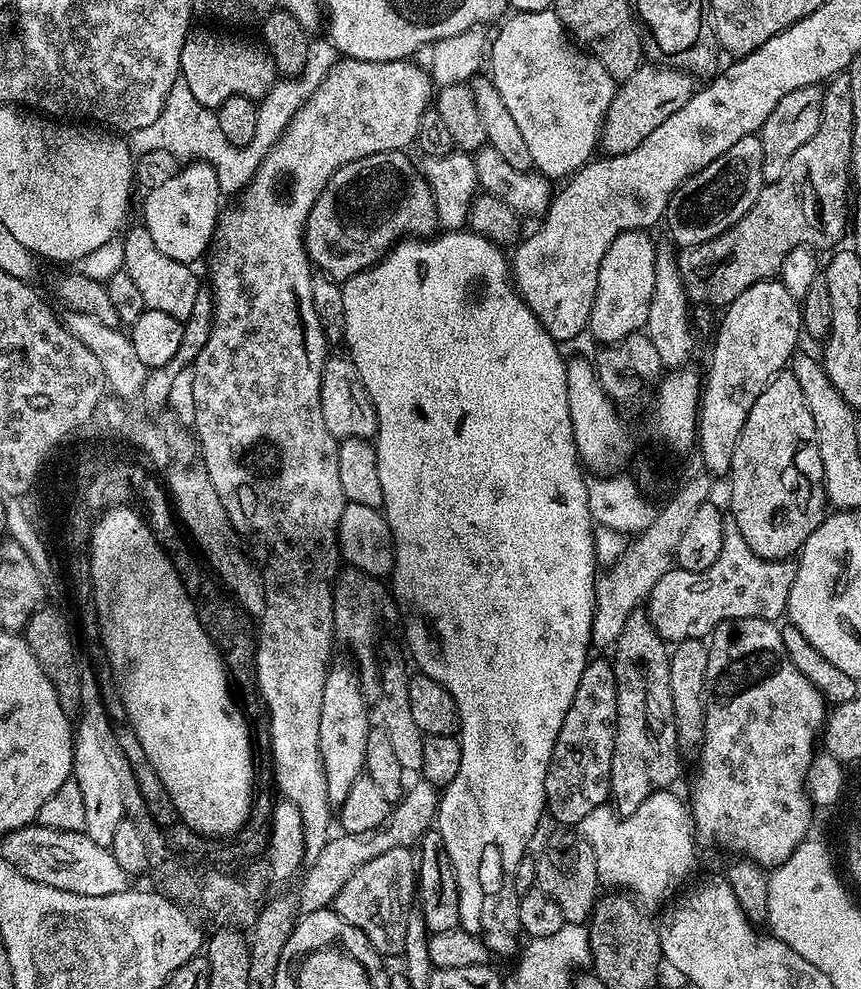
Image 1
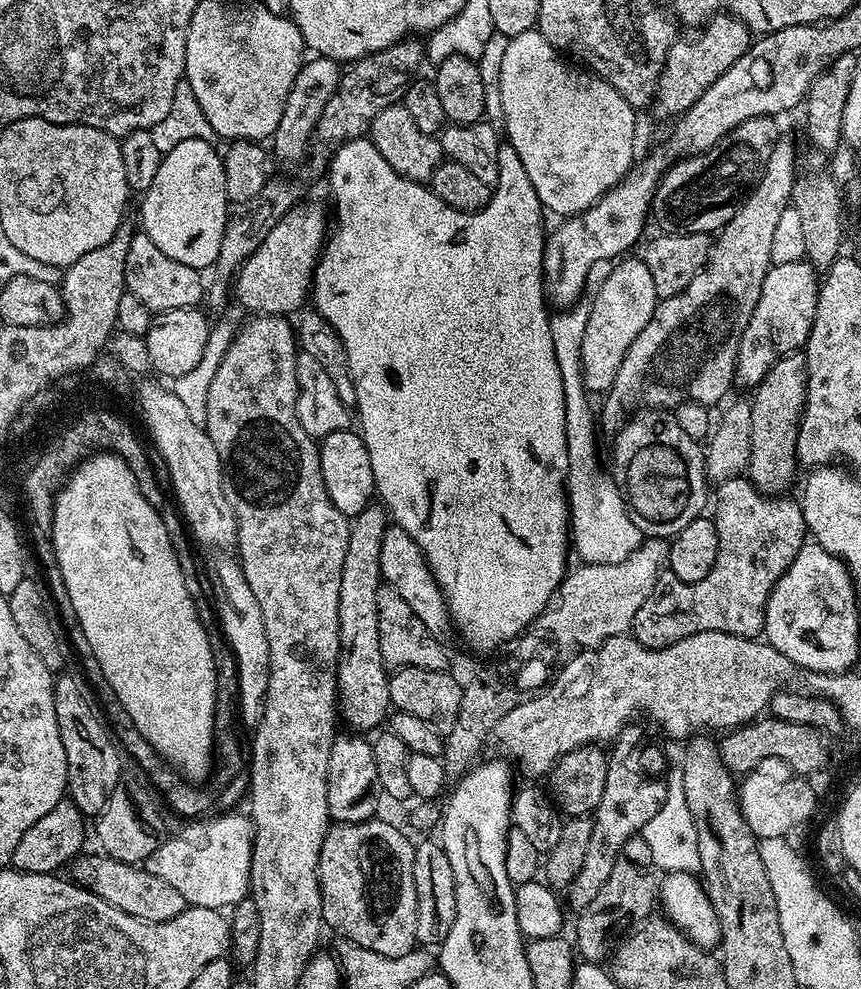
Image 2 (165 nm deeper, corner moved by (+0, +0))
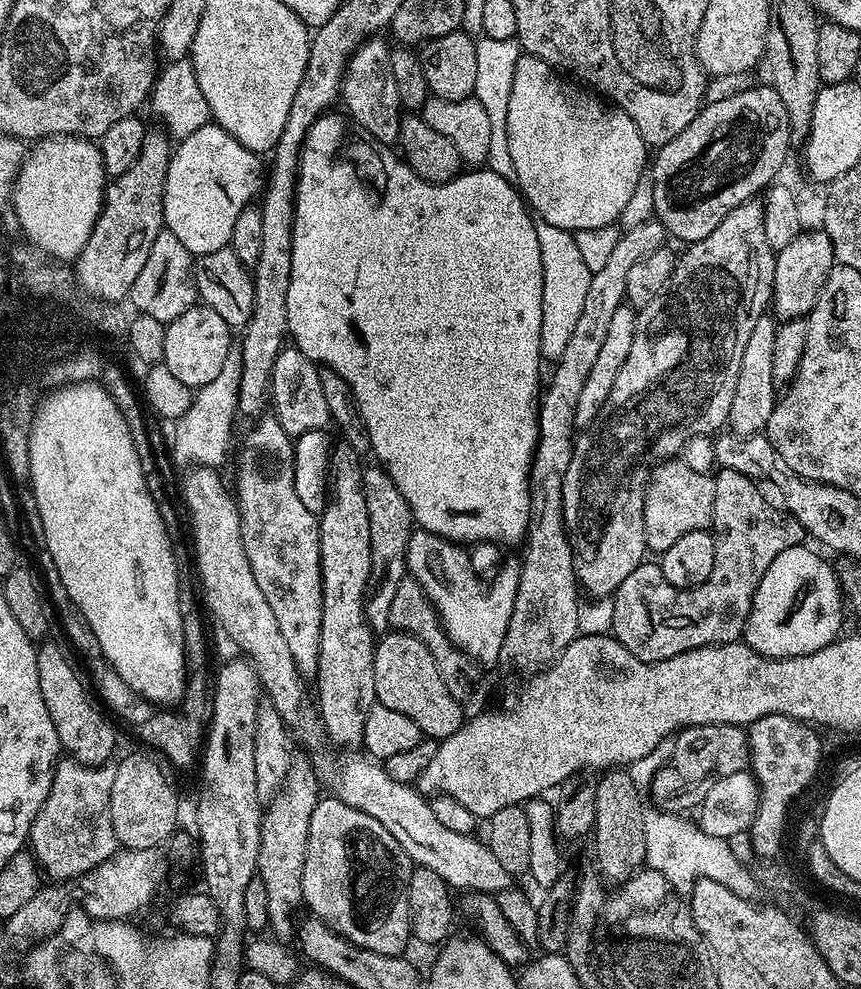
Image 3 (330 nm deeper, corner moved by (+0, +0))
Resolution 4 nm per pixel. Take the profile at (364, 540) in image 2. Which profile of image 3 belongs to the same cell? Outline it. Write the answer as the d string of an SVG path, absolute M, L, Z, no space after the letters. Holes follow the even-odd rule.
M379 466L365 467L362 472L362 486L366 494L366 514L370 514L370 578L364 601L364 613L373 633L383 634L390 628L390 605L398 582L402 582L408 570L406 546L414 531L412 511L402 498L398 486L390 474Z

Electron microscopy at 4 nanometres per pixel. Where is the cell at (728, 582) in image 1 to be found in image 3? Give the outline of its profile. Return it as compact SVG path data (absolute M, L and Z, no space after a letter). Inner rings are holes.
M720 468L714 476L714 514L712 515L711 534L716 539L716 553L714 554L714 570L710 570L710 578L706 578L706 582L702 582L702 586L697 588L679 588L678 586L670 586L670 582L666 582L666 578L662 574L659 563L645 562L639 564L634 570L630 570L630 574L626 574L626 578L617 587L614 595L611 597L613 602L613 624L611 635L616 637L618 642L622 642L622 646L626 646L626 650L630 650L630 654L634 654L634 658L642 658L642 662L653 664L654 662L662 662L666 658L674 658L683 652L689 652L695 648L705 648L708 644L734 644L737 643L744 635L744 627L748 621L750 614L750 606L754 602L754 590L758 590L758 582L762 582L762 574L766 574L766 570L770 570L770 562L774 562L774 558L778 558L778 554L782 554L782 550L792 548L795 544L801 543L805 539L806 533L804 528L794 517L785 514L775 503L768 504L766 497L760 493L761 485L757 481L751 480L746 474L738 474L736 470L729 468Z

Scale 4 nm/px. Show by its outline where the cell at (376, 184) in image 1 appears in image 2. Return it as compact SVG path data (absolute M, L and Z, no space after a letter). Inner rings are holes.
M297 202L273 226L270 234L262 238L258 250L235 273L235 303L237 300L242 307L249 308L249 313L287 317L288 312L299 313L309 303L312 274L330 235L330 216L324 213L322 205L304 203Z

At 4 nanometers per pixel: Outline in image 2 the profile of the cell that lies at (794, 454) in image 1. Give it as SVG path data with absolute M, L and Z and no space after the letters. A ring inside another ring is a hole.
M803 351L791 352L774 362L774 366L751 393L750 462L746 475L761 492L787 493L796 476L796 443L807 397L808 358Z

